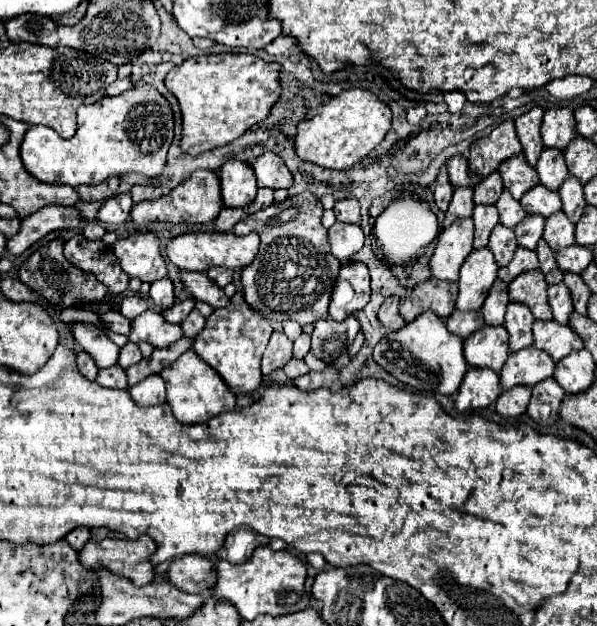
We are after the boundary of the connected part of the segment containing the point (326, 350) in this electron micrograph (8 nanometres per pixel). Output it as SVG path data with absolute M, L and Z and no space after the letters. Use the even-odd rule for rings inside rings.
M350 314L342 322L318 320L312 332L312 352L322 362L332 362L352 344L358 330L360 330L360 324L354 314Z

